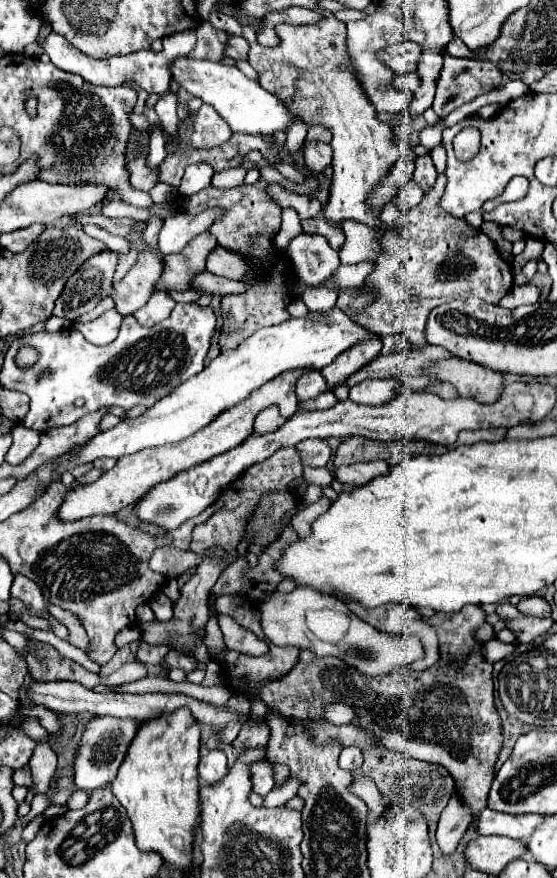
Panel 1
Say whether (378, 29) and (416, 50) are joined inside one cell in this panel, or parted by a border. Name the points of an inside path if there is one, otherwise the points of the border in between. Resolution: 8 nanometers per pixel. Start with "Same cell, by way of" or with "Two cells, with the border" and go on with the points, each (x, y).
Two cells, with the border (396, 75), (379, 58), (379, 53), (385, 50), (385, 48), (405, 41)

